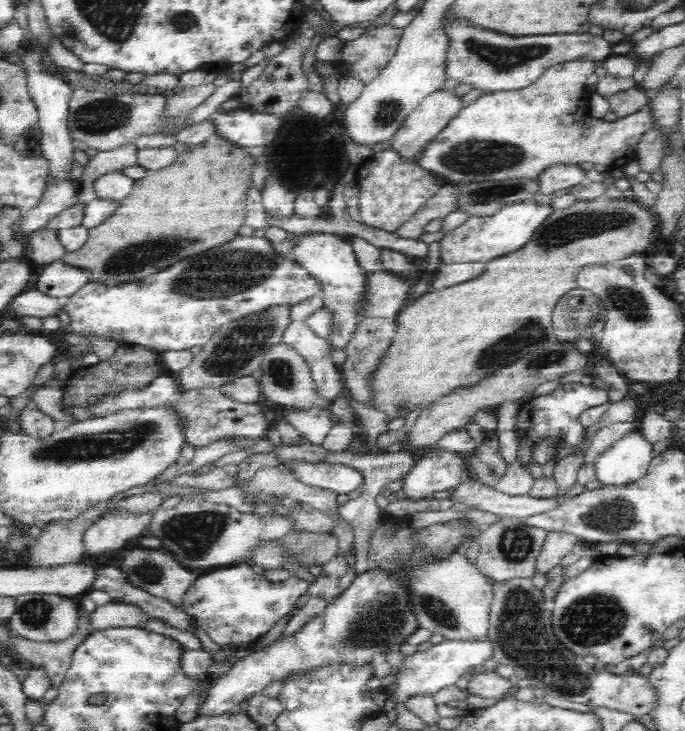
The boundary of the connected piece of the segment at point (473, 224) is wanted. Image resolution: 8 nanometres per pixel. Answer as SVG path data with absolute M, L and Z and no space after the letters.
M534 200L512 204L506 206L492 216L476 216L472 215L470 220L466 220L464 224L453 228L445 233L440 241L440 262L441 264L456 263L489 263L509 252L517 251L522 248L534 234L534 231L542 224L542 221L553 212L550 206L540 206Z

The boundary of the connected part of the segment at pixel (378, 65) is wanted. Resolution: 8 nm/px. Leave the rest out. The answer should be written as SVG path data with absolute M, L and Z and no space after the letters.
M392 23L383 24L343 43L342 60L350 64L350 73L354 73L364 84L374 80L394 57L402 31Z

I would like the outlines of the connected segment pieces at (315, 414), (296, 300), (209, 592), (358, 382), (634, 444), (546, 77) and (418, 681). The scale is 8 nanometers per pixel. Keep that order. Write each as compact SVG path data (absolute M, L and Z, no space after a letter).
M290 408L285 419L292 425L306 442L314 447L322 447L332 423L326 413L316 409Z
M235 236L232 240L227 240L224 244L218 245L218 248L210 248L210 250L206 250L206 252L202 252L202 254L196 254L196 256L190 256L190 258L186 258L186 260L180 260L180 262L176 262L176 264L172 264L166 272L158 272L158 274L154 274L142 282L138 282L138 284L122 284L122 286L112 286L110 288L106 286L101 286L101 284L88 284L86 283L76 294L73 294L68 298L68 314L71 317L70 325L68 329L71 332L74 332L79 335L102 335L109 336L113 339L116 339L120 344L125 345L138 345L142 348L148 348L152 350L154 353L163 353L168 351L180 351L180 350L188 350L192 346L200 346L200 348L206 346L208 344L208 340L210 340L210 336L214 336L222 326L226 323L234 323L238 320L244 320L249 318L249 316L262 314L262 312L266 312L266 310L270 310L272 308L278 308L278 306L283 306L283 308L287 308L290 310L294 308L294 306L298 306L299 304L304 304L304 302L308 302L308 300L312 300L312 298L316 298L316 296L320 296L324 293L324 283L318 279L318 277L314 277L308 269L304 268L302 264L296 262L294 259L288 257L288 255L284 255L282 251L278 251L275 244L272 243L269 239L252 236Z
M251 562L240 563L238 568L208 572L190 586L182 600L184 612L198 619L208 636L218 645L234 644L239 647L254 642L268 632L276 622L286 618L306 597L309 583L294 575L280 583L272 582L252 569Z
M360 317L355 322L354 330L350 338L343 346L346 360L341 364L340 370L345 388L349 390L350 397L358 401L366 401L368 398L367 388L365 388L365 376L375 367L377 360L390 344L395 331L395 319L376 319Z
M633 431L595 461L596 481L602 487L632 485L646 476L653 458L653 446Z
M578 58L570 62L548 68L534 84L519 89L498 89L484 93L482 96L463 106L446 126L426 141L413 160L420 168L436 176L438 184L455 185L464 182L499 181L513 178L539 178L543 168L550 163L578 165L580 162L590 164L607 164L609 170L623 170L630 162L636 160L638 146L646 132L656 127L654 113L650 105L640 112L618 117L614 120L596 119L588 111L589 91L586 79L595 72L598 64L588 58Z
M488 634L481 637L472 637L467 639L444 638L443 642L432 645L425 651L416 651L414 656L410 656L404 664L404 670L396 680L396 688L394 689L393 702L404 702L407 696L416 693L430 693L442 688L456 685L468 670L474 671L476 666L484 664L486 660L493 658L494 643Z

